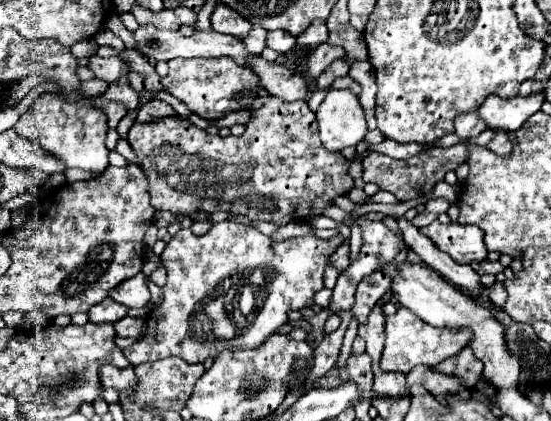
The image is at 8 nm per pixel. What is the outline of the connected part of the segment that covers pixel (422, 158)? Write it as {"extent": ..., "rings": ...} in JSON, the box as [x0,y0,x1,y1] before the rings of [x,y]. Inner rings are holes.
{"extent":[362,143,468,201],"rings":[[[458,143],[452,147],[434,147],[430,151],[424,151],[420,155],[414,155],[410,159],[392,159],[384,153],[370,153],[362,165],[364,165],[364,181],[366,183],[376,183],[380,189],[390,191],[398,201],[410,201],[418,199],[422,195],[430,195],[434,185],[438,181],[444,181],[444,173],[450,169],[456,169],[458,165],[466,163],[468,155],[468,143]]]}

